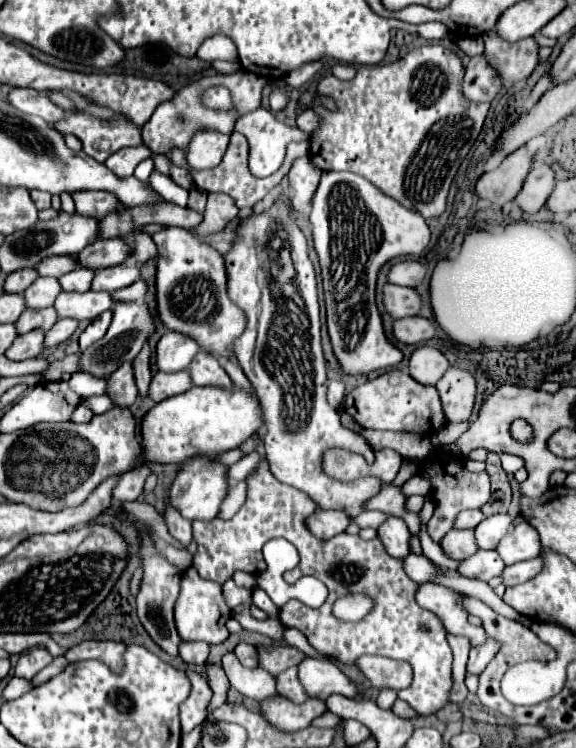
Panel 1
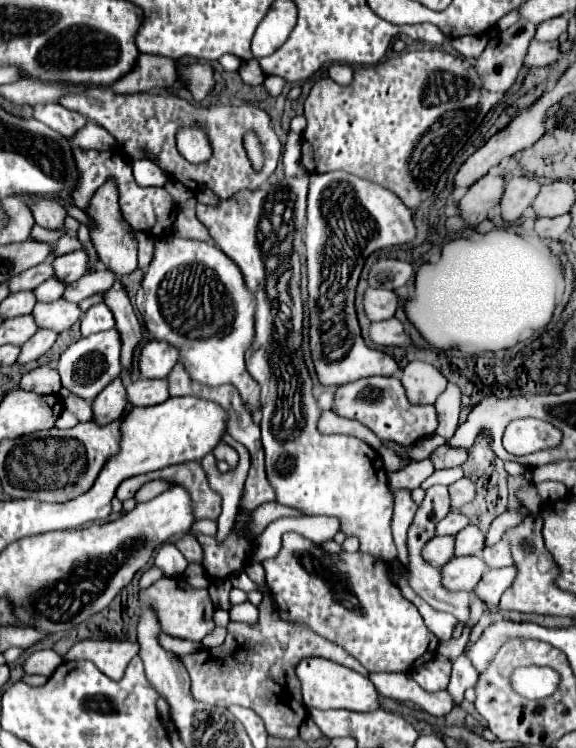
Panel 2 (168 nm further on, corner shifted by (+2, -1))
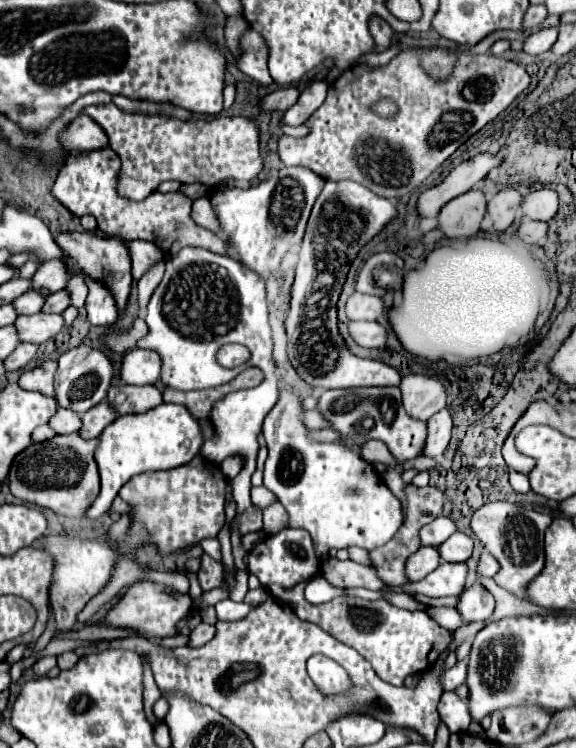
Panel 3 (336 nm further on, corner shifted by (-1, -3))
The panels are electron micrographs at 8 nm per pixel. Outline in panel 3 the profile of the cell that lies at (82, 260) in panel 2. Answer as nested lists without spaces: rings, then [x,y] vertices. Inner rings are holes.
[[[44,262],[38,266],[36,274],[30,278],[30,288],[40,294],[52,294],[66,286],[70,274],[64,270],[64,262]]]

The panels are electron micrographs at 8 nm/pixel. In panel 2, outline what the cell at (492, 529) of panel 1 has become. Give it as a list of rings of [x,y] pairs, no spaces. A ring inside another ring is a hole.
[[[467,526],[455,536],[455,556],[479,554],[485,548],[485,534],[477,526]]]

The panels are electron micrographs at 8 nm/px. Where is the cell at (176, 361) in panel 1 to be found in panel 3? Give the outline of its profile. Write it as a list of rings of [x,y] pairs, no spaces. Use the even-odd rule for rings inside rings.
[[[134,348],[122,358],[120,378],[122,382],[134,386],[154,384],[160,378],[160,356],[150,350]]]

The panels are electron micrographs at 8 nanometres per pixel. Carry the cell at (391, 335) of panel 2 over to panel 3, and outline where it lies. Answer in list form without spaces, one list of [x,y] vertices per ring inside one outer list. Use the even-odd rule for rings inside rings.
[[[348,322],[352,340],[364,348],[384,348],[386,330],[378,322]]]

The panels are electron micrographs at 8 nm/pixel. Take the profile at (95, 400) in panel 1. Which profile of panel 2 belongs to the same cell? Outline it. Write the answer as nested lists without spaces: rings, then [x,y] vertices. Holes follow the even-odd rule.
[[[69,396],[65,398],[65,408],[69,412],[73,412],[81,422],[87,422],[93,418],[93,408],[91,408],[91,402],[79,398],[79,396]]]

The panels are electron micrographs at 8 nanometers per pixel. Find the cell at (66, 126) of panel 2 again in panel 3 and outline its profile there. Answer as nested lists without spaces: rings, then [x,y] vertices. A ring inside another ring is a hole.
[[[80,114],[80,118],[76,118],[76,122],[72,122],[72,126],[62,134],[62,144],[68,150],[90,152],[108,146],[108,136],[88,114]]]

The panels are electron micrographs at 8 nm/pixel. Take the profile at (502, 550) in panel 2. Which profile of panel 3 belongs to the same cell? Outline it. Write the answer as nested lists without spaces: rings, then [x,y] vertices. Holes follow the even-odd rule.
[[[482,552],[480,560],[478,560],[478,566],[476,566],[476,578],[484,578],[484,576],[494,576],[498,572],[498,562],[490,558],[488,552]]]

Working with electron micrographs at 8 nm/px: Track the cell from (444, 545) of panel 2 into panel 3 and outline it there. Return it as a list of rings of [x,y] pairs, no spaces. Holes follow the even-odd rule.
[[[430,546],[420,548],[406,562],[406,580],[418,582],[424,576],[428,576],[432,570],[436,570],[438,564],[440,564],[440,556],[438,556],[436,548],[430,548]]]

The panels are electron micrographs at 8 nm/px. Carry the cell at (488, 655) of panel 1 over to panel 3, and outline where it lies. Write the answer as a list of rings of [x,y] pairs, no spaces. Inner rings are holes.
[[[444,692],[438,704],[438,716],[450,732],[466,732],[470,726],[470,714],[466,700],[460,700],[456,692]]]

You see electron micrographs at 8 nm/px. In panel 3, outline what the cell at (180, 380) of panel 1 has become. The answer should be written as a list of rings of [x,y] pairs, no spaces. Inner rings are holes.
[[[116,384],[108,392],[108,402],[114,404],[114,410],[118,416],[124,414],[142,414],[146,410],[152,410],[162,404],[162,394],[154,386],[126,386],[126,384]],[[124,394],[124,402],[116,402],[116,396]]]

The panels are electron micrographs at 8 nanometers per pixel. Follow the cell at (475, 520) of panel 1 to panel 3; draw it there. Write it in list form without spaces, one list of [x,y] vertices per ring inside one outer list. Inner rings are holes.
[[[438,516],[428,526],[422,526],[422,530],[418,534],[420,546],[440,546],[440,542],[444,542],[452,532],[456,532],[454,522],[446,516]]]

